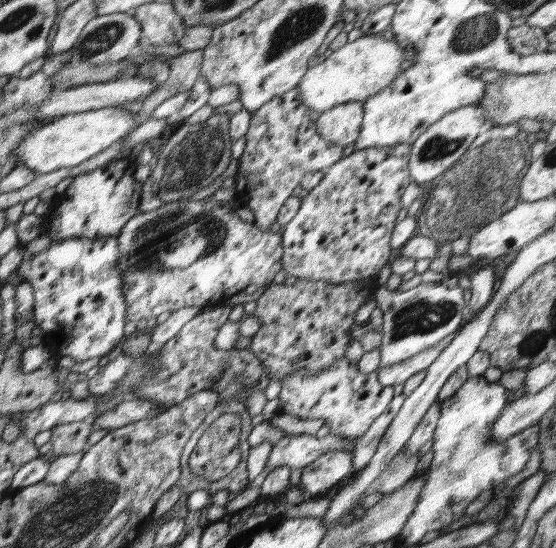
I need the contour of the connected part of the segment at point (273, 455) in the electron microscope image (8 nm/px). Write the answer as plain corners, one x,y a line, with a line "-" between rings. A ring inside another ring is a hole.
286,433
286,436
280,438
272,446
266,465
270,472
277,470
277,467
280,466
286,466
290,469
304,469
322,454
339,449
352,451
355,447
356,440
346,439
333,433
322,438
307,433

